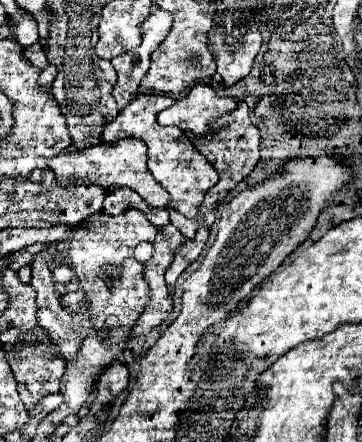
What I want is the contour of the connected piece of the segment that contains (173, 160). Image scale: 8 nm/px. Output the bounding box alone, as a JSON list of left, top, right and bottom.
[102,92,218,218]

